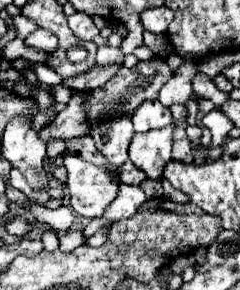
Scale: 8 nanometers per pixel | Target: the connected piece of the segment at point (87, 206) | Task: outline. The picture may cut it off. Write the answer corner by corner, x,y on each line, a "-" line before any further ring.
68,156
64,166
68,168
66,188
70,194
70,206
86,218
102,216
106,206
118,194
118,182
114,182
104,168
76,156

